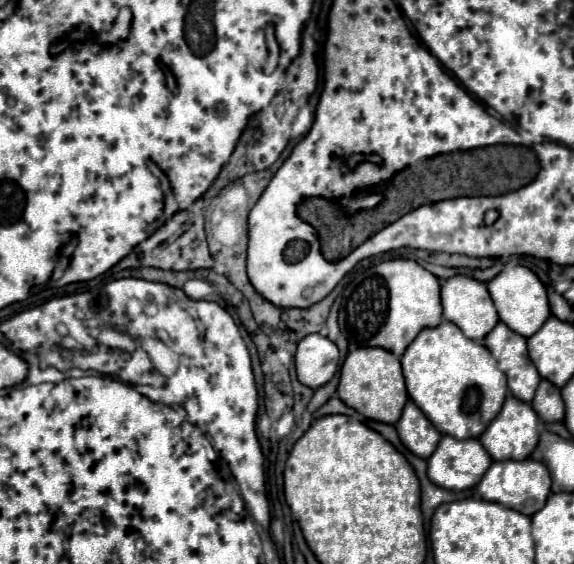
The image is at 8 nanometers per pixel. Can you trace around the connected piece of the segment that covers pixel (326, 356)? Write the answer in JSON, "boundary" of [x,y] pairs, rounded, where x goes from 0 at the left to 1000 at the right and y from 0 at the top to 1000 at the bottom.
{"boundary":[[[544,590],[519,608],[519,622],[512,637],[516,637],[519,676],[526,683],[554,690],[582,668],[589,654],[592,626],[589,615],[571,598],[561,598],[557,590]]]}

